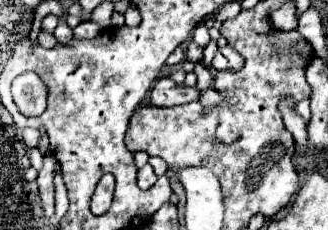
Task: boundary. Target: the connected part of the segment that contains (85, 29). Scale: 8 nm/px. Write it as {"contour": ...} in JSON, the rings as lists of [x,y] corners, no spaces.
{"contour":[[[81,22],[81,24],[73,30],[75,38],[79,38],[79,40],[83,40],[83,38],[95,38],[99,32],[101,32],[101,28],[99,28],[97,24],[91,24],[91,22]]]}

